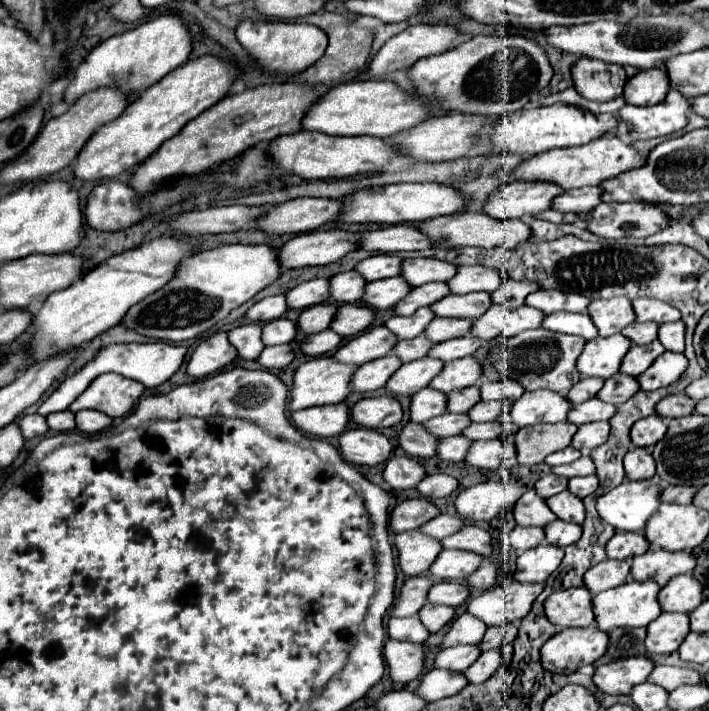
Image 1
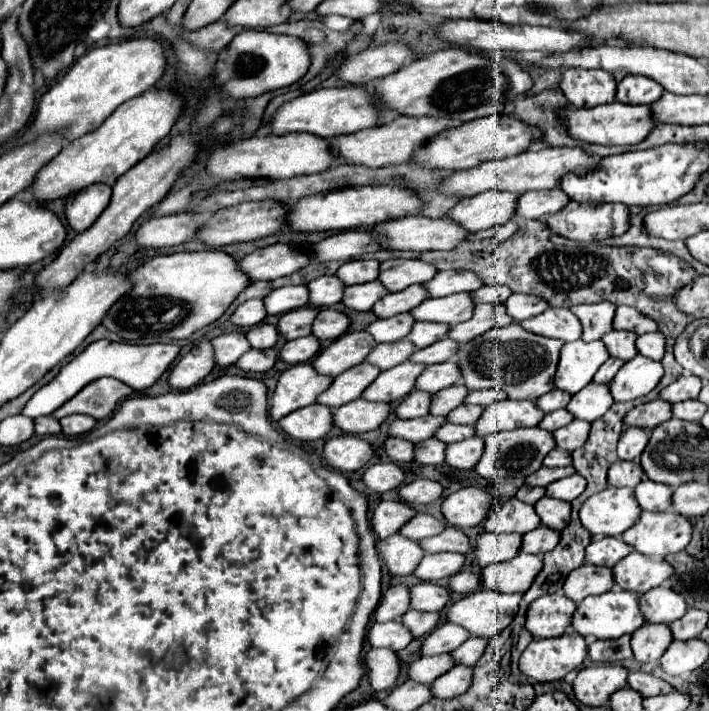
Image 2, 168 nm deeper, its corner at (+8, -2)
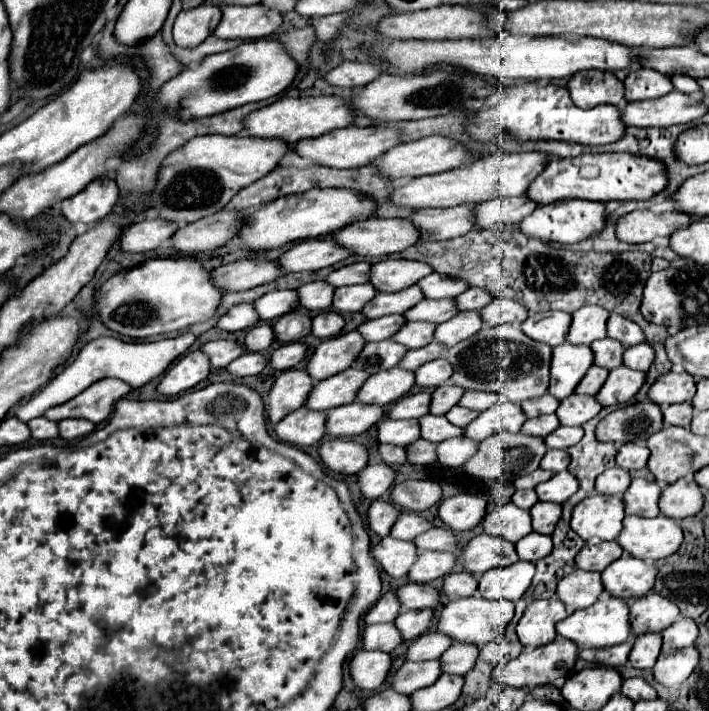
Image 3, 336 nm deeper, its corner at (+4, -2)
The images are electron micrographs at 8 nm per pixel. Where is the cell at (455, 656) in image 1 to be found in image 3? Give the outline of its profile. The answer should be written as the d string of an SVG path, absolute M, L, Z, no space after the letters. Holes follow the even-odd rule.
M406 661L392 677L392 689L402 695L412 695L414 691L428 687L440 677L440 663L438 661L422 661L410 663Z

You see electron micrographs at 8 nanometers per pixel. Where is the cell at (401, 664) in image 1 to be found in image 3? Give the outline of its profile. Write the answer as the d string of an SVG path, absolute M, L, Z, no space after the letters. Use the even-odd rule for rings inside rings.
M360 649L352 657L352 661L348 663L350 665L350 677L356 683L356 687L360 687L364 691L374 691L384 683L386 675L390 671L390 661L392 659L388 653Z

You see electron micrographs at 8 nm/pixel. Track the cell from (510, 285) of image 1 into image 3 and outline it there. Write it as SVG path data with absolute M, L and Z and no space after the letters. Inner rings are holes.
M468 287L462 295L458 295L454 299L456 307L460 311L480 311L482 307L486 307L494 297L488 291L482 291L480 287Z

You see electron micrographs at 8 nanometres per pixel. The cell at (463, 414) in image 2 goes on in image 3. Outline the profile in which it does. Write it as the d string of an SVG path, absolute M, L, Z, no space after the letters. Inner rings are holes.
M454 405L448 413L446 413L446 419L456 425L456 427L466 427L472 419L478 417L478 411L472 411L472 409L466 409L466 407L460 407L460 405Z

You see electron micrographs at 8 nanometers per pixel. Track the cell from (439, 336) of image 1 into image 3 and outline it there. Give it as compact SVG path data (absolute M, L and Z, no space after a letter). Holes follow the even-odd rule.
M404 323L404 327L392 337L396 343L402 343L408 349L420 349L434 341L434 323Z

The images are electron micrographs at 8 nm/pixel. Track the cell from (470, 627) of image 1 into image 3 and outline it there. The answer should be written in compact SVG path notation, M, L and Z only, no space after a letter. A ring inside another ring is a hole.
M430 631L414 639L414 643L406 651L406 661L438 659L450 645L452 645L452 639L446 639L446 635L438 635L436 631Z

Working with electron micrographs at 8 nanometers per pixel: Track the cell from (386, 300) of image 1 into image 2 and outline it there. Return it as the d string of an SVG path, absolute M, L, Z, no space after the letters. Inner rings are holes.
M370 281L362 285L352 285L344 289L342 303L354 311L370 311L378 299L382 299L388 291L380 281Z

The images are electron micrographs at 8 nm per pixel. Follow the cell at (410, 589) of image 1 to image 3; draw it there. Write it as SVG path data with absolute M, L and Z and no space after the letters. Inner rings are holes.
M388 591L364 615L364 623L366 625L372 625L372 623L392 623L400 611L402 611L402 605L398 605L396 595L392 591Z

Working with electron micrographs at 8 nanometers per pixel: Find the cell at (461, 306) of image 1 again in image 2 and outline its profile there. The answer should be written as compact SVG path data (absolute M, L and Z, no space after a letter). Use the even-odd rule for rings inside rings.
M458 293L440 299L430 297L410 313L414 315L416 321L438 321L438 323L456 325L474 315L474 301L470 293Z

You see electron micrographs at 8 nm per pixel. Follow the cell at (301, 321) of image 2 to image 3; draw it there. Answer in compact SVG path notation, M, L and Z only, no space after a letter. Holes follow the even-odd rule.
M290 311L286 315L282 315L274 325L274 337L282 343L292 343L292 341L300 341L302 337L306 337L310 333L310 317L302 315L298 311Z

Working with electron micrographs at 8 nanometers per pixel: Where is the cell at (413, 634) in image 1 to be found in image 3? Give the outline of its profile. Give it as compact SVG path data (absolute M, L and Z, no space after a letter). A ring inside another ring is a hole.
M394 623L366 625L364 627L362 647L366 651L384 651L384 653L390 653L400 643L402 643L402 635L398 635L398 629L394 627Z

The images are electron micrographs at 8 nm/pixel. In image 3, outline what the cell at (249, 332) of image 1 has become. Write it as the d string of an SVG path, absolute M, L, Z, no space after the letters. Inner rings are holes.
M210 341L202 345L202 351L208 355L214 369L224 369L230 361L244 353L244 347L234 341Z

